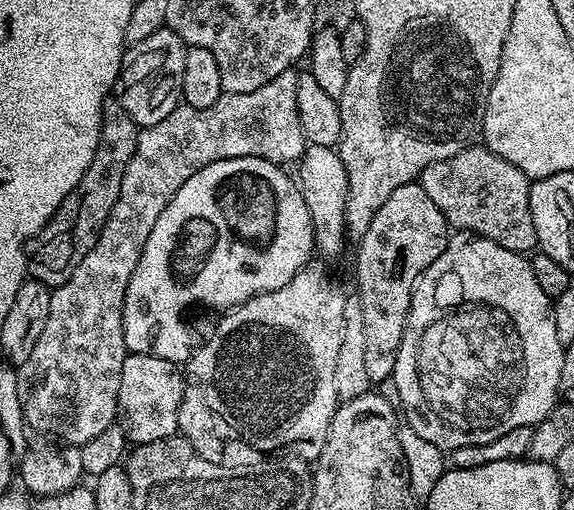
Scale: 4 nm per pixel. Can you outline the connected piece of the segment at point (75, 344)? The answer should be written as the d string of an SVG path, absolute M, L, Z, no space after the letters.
M293 69L285 70L280 72L280 76L276 76L276 80L268 80L268 84L264 84L264 88L256 88L256 92L223 94L220 100L216 100L216 104L212 104L212 108L192 108L185 104L179 104L175 110L168 112L168 116L164 116L164 120L160 120L160 124L143 126L139 129L136 152L124 172L124 184L120 184L120 196L112 208L109 220L104 224L92 252L88 252L88 256L84 256L84 260L80 260L78 267L72 272L72 276L68 276L68 280L64 284L53 287L44 332L40 332L40 340L36 340L36 348L32 348L32 356L28 356L28 360L24 360L24 364L17 367L22 415L26 417L26 425L31 431L39 430L42 434L51 434L52 437L59 438L54 439L59 443L80 448L84 444L88 444L90 440L95 439L96 436L100 436L100 432L104 432L104 428L115 425L118 418L120 372L124 368L124 360L128 353L124 340L124 296L128 292L128 280L132 276L132 272L136 272L136 264L140 264L140 252L144 252L144 244L148 244L148 235L152 232L152 227L156 224L156 220L160 220L160 212L164 212L164 208L168 208L168 200L172 200L172 196L176 196L176 192L180 192L180 188L184 188L184 180L188 180L196 172L200 172L200 168L208 168L208 164L216 164L216 160L263 158L279 164L297 163L308 145L304 132L300 128L300 112L296 112L297 83L298 74Z

